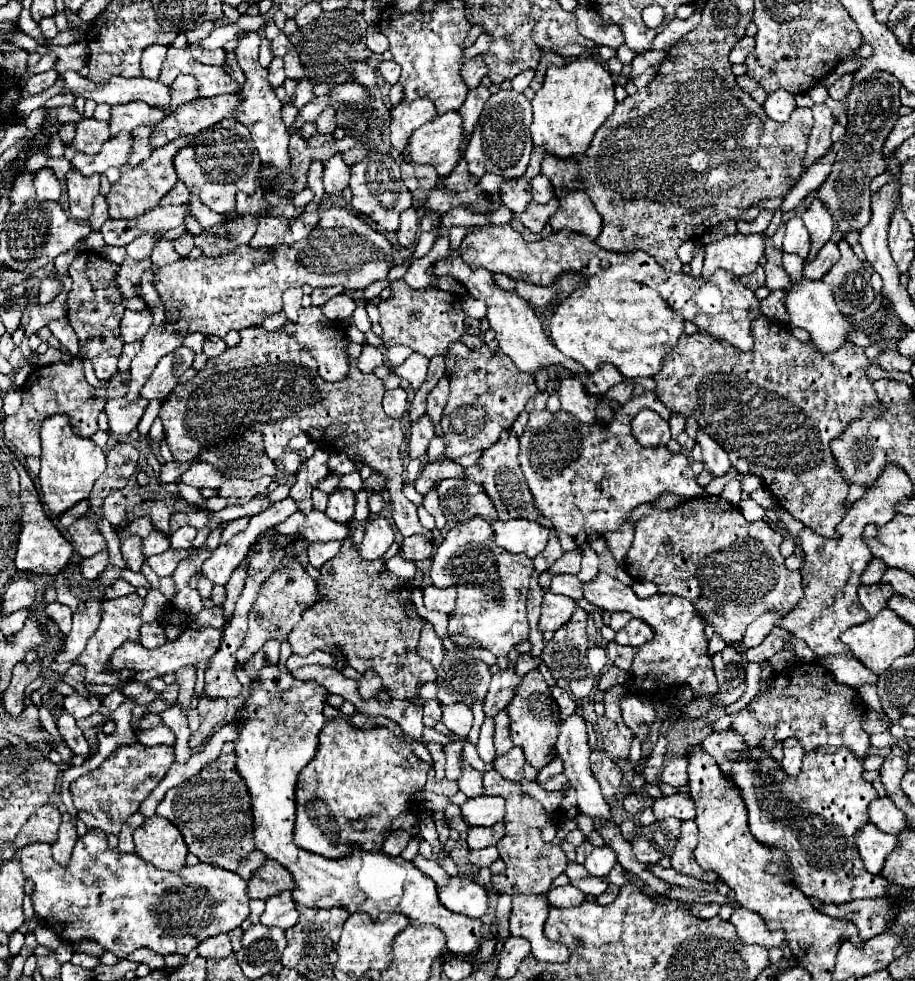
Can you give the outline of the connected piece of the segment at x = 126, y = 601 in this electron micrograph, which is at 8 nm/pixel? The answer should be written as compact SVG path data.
M136 593L120 597L120 599L110 599L110 601L102 603L104 615L102 615L100 627L88 639L88 645L86 645L84 653L80 655L80 661L76 661L78 665L84 667L86 681L102 683L102 685L118 685L120 683L120 673L108 671L108 661L110 661L114 649L118 649L124 641L138 641L140 627L142 627L142 617L140 617L142 607L144 607L144 599L140 599Z

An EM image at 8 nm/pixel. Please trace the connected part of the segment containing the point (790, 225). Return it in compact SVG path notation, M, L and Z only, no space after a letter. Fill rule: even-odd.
M792 217L786 223L784 251L786 253L798 253L802 259L806 259L810 253L810 233L800 217Z

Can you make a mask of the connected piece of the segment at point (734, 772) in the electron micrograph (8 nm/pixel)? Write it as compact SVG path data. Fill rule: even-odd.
M726 729L722 733L710 733L704 741L702 747L720 763L720 767L724 769L724 773L728 775L728 779L732 779L738 789L740 795L744 797L744 803L748 807L748 821L750 821L750 831L756 837L756 841L768 845L768 847L776 847L782 849L788 857L786 863L772 863L768 867L768 873L784 873L784 871L792 871L792 883L794 887L798 887L806 897L816 897L822 903L834 903L834 905L842 905L854 899L866 899L866 897L884 897L888 893L888 883L884 877L880 875L872 875L864 869L858 849L856 849L856 833L868 823L868 805L870 801L874 801L878 797L876 789L872 787L872 783L864 781L862 773L862 761L860 757L852 757L852 753L848 753L848 749L832 749L832 747L824 747L824 749L814 749L810 753L806 753L804 757L804 765L802 771L798 775L798 779L788 777L780 763L774 761L770 755L766 755L760 747L748 747L742 737L738 733L734 733L732 729ZM726 751L748 751L748 759L744 761L728 761L726 759Z

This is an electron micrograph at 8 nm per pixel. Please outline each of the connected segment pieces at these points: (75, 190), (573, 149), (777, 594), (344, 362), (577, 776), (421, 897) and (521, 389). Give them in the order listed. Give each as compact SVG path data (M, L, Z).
M68 171L66 175L68 185L68 201L70 201L70 215L78 221L86 221L92 213L92 199L98 195L100 175L82 177L76 171Z
M582 59L566 63L564 67L550 65L540 91L532 99L534 121L532 121L532 141L534 147L544 147L546 153L558 157L580 155L590 147L596 129L614 111L614 81L606 67L594 59Z
M704 495L688 499L672 511L648 511L634 523L634 541L624 559L624 569L632 579L646 579L658 585L658 593L672 593L688 599L706 623L714 625L716 635L728 645L740 643L746 625L760 613L776 609L790 613L802 599L800 571L788 571L780 553L782 533L774 531L764 519L748 523L740 509L722 497Z
M320 307L300 309L296 327L296 341L308 347L318 361L318 375L324 381L342 381L348 375L348 335L344 327L326 319Z
M572 715L568 717L562 725L560 725L560 733L558 733L558 741L556 741L556 749L558 749L558 757L564 761L564 775L570 779L570 785L576 789L578 793L578 809L588 815L590 819L598 821L598 819L610 819L610 805L606 803L606 799L600 793L600 785L594 779L592 771L590 771L590 747L588 747L588 733L586 733L586 721L580 715Z
M278 665L264 667L260 671L260 677L250 685L248 699L244 701L242 709L238 709L236 715L236 725L238 725L238 739L234 741L236 749L236 771L240 773L242 781L248 787L250 801L252 801L252 815L254 815L254 843L256 849L262 851L268 859L278 861L282 867L286 867L294 879L292 887L292 897L296 903L306 905L306 907L342 907L348 913L364 911L372 919L376 919L380 913L402 913L410 919L414 927L418 925L436 925L438 929L444 931L446 935L446 949L452 953L466 953L466 955L476 955L480 949L478 933L480 933L480 919L456 915L448 911L440 901L438 901L438 887L436 883L426 877L422 871L418 871L410 861L402 857L390 857L382 851L378 853L368 853L362 849L352 849L348 857L340 859L324 859L316 853L298 849L292 841L294 837L295 824L295 789L298 773L312 761L318 749L318 733L324 727L326 719L322 715L324 705L326 705L326 695L328 691L320 687L314 681L300 681L296 679L288 669L280 669Z
M495 339L482 344L476 351L456 341L444 353L444 363L450 381L450 397L442 415L448 459L492 447L498 441L498 435L512 427L528 399L538 393L534 375L520 373Z

